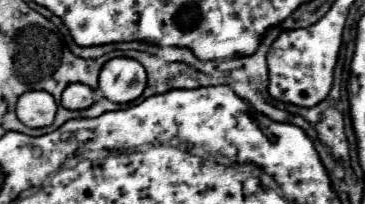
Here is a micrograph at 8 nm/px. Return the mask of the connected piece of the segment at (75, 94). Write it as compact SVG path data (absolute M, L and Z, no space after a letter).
M69 84L65 90L63 90L63 96L61 96L61 104L69 110L81 110L81 108L89 108L93 104L93 90L85 84Z

